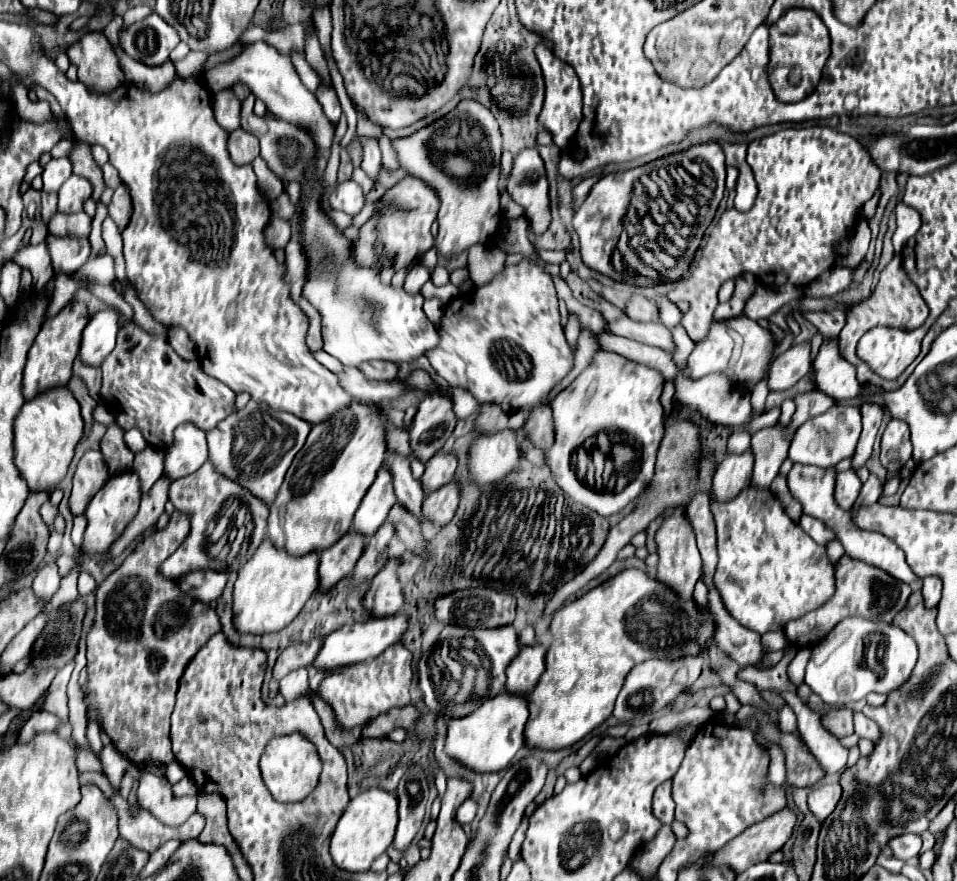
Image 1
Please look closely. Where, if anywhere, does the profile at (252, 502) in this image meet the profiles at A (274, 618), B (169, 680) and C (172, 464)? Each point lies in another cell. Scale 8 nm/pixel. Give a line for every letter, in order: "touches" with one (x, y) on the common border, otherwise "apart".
A: touches (253, 554)
B: touches (179, 546)
C: touches (192, 473)

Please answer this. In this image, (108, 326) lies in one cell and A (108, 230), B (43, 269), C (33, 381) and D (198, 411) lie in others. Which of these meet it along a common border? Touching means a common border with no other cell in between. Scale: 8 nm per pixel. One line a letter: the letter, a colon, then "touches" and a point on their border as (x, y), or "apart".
A: apart
B: apart
C: touches (81, 335)
D: touches (114, 345)

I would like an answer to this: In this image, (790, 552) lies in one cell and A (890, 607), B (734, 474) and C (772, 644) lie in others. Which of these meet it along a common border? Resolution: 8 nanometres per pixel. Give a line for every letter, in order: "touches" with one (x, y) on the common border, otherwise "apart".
A: touches (819, 606)
B: touches (725, 500)
C: touches (772, 631)

